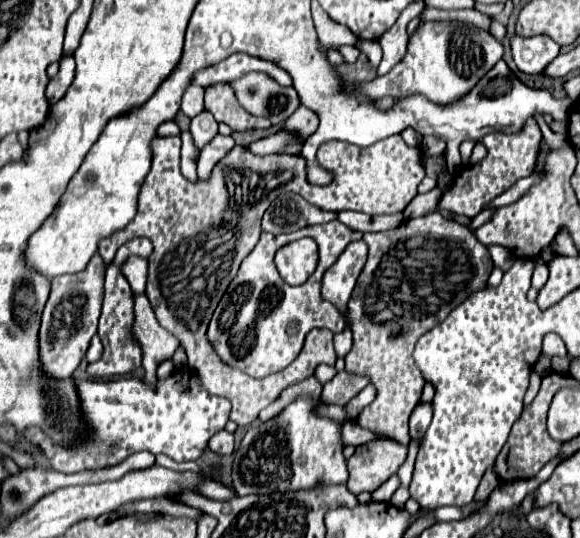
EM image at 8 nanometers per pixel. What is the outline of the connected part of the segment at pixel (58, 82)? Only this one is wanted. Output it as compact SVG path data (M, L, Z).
M73 55L63 57L59 64L59 74L47 86L47 98L51 100L51 104L57 102L65 95L75 76L75 60Z

